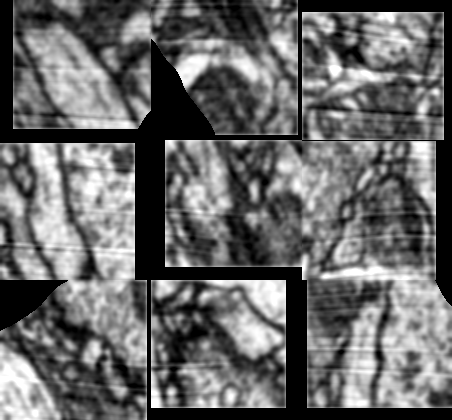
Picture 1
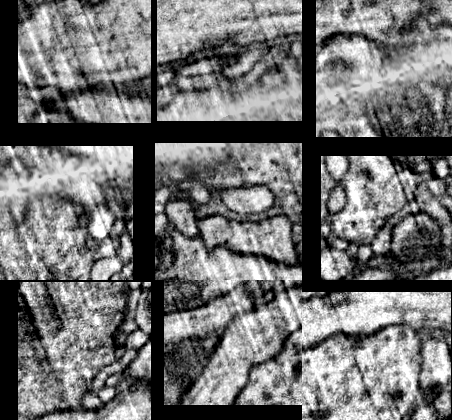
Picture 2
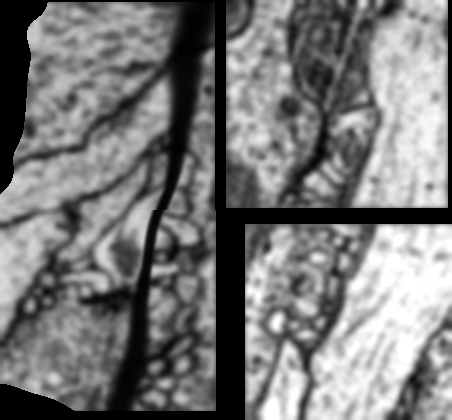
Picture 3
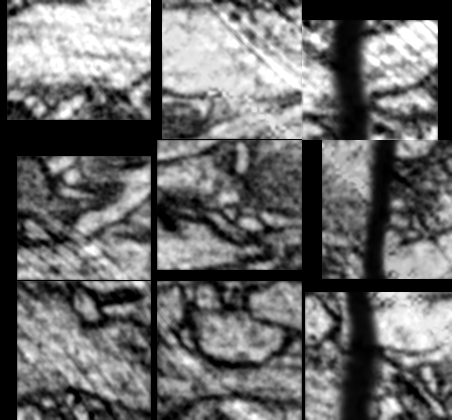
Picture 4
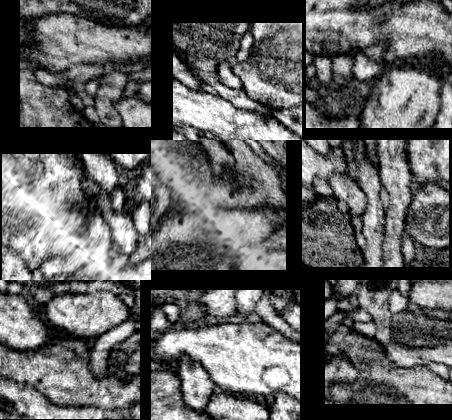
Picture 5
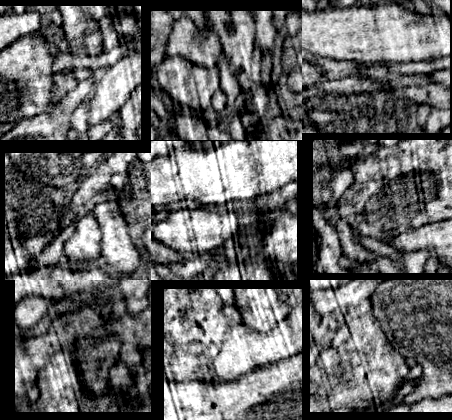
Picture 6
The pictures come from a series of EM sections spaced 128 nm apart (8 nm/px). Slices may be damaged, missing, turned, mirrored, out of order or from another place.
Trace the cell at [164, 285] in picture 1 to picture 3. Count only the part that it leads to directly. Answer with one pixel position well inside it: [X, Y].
[189, 237]

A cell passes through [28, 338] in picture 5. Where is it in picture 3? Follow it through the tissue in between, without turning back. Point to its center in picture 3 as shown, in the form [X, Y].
[94, 210]

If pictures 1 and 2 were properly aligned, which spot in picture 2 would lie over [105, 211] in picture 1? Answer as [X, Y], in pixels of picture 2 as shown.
[351, 364]

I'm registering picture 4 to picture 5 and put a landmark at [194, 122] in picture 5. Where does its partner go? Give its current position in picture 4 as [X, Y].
[203, 264]

